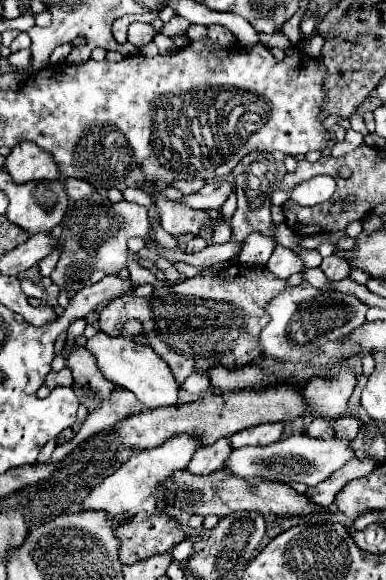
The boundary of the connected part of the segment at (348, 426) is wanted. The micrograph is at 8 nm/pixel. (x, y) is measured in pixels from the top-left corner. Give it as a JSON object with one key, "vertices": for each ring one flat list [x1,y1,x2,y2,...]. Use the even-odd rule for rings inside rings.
{"vertices":[[345,415,345,417,335,419,333,425,335,425,335,437,339,437,339,439,347,439,347,441,353,441,353,439,357,437,357,431,359,431,361,421,355,419,355,417]]}

